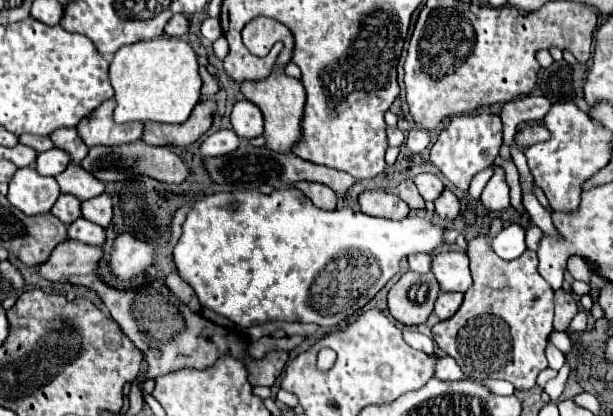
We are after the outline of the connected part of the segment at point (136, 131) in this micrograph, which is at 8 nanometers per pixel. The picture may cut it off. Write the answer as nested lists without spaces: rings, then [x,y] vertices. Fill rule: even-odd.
[[[108,100],[102,102],[90,116],[82,118],[76,126],[80,138],[88,148],[92,146],[122,146],[132,144],[142,138],[142,124],[130,122],[130,124],[116,124],[112,120],[116,102]]]

